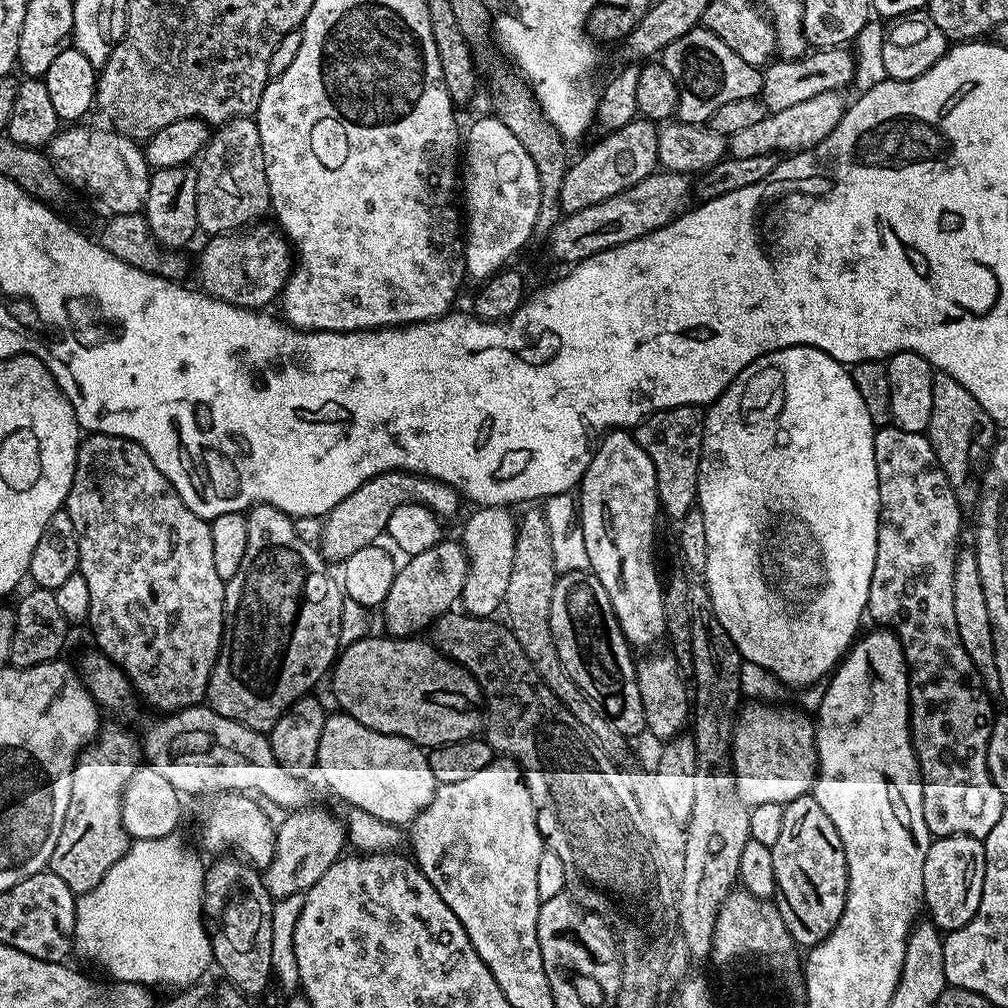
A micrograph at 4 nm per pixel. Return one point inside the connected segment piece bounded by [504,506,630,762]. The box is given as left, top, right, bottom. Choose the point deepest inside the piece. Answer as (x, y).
(529, 595)

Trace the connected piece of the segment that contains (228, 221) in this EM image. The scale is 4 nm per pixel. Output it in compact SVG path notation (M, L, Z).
M236 116L233 120L219 125L209 135L208 145L199 157L196 173L196 205L198 206L197 229L208 232L209 237L222 236L230 232L252 226L263 212L272 206L270 186L266 182L266 166L262 158L262 138L258 138L258 126L252 116Z

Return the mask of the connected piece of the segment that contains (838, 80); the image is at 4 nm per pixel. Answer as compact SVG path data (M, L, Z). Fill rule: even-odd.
M844 46L812 50L799 60L773 59L763 69L759 99L768 112L777 112L787 110L789 106L798 106L798 102L806 102L818 94L844 90L853 83L855 62L856 57Z

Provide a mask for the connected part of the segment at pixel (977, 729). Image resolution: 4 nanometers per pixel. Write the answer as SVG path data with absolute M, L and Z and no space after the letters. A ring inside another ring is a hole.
M895 426L881 428L876 433L876 469L880 479L880 525L878 526L878 546L874 558L874 574L870 578L870 594L868 595L867 615L877 620L877 625L887 626L895 632L901 646L904 648L904 659L908 662L909 682L909 728L912 732L912 745L916 751L916 760L920 764L920 774L924 777L924 817L926 826L932 831L933 837L941 836L978 836L986 837L990 830L1002 818L1002 810L1006 806L1006 797L998 790L998 786L992 781L992 775L988 769L988 743L990 742L990 730L994 719L990 693L984 687L984 679L978 674L974 662L970 662L970 654L962 646L958 638L958 622L954 622L954 568L960 541L960 519L962 513L956 495L952 492L950 482L934 454L932 444L927 435L922 432L907 432Z

